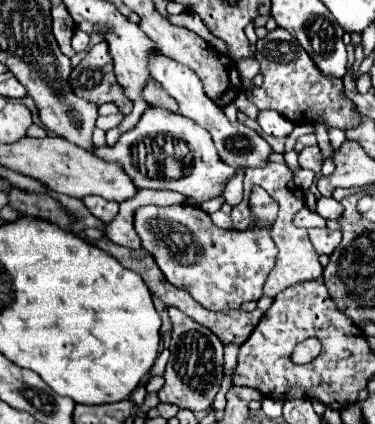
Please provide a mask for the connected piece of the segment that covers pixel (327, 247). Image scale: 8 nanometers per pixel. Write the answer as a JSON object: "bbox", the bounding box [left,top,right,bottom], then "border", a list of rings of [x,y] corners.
{"bbox":[309,228,341,256],"border":[[[311,228],[309,230],[309,238],[315,246],[315,252],[321,256],[321,254],[327,254],[331,256],[331,252],[339,246],[339,240],[341,240],[341,232],[333,232],[329,228]]]}

